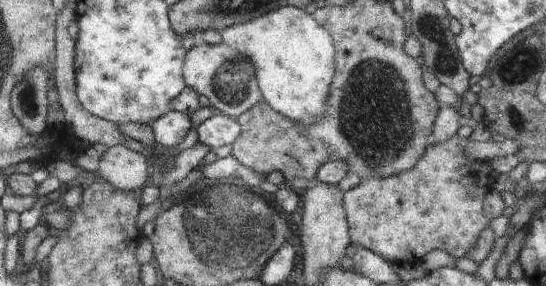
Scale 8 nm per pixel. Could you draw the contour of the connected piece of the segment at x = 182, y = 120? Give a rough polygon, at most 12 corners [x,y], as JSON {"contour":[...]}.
{"contour":[[171,110],[152,126],[157,146],[191,138],[189,114]]}

